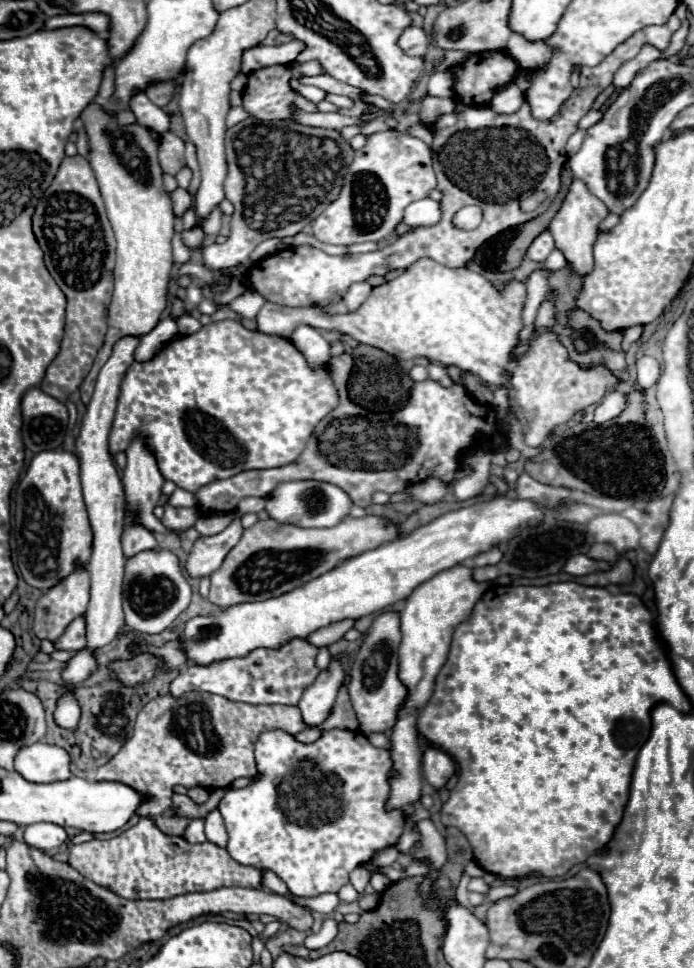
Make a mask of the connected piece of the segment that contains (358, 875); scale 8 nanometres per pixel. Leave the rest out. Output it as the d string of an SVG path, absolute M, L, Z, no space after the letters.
M359 866L357 870L353 870L353 874L351 874L351 884L353 884L353 888L355 888L359 894L365 890L367 882L369 882L369 876L367 876L367 870L365 870L363 866Z

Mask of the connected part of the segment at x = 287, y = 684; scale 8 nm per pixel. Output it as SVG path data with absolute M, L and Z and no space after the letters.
M293 640L281 650L253 650L249 658L233 658L229 662L217 662L217 666L187 666L171 684L171 694L181 696L185 692L209 692L223 696L231 702L245 704L285 704L297 706L303 690L309 688L319 676L315 664L319 648L307 640Z

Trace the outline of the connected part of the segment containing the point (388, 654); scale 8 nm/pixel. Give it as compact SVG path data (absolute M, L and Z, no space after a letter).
M383 612L375 616L363 644L351 664L351 684L349 696L353 710L357 712L361 730L369 732L389 732L397 722L397 712L403 708L409 690L399 680L399 644L401 644L401 620L397 612Z

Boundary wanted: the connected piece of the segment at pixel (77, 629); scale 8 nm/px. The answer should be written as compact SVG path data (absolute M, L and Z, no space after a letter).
M85 616L75 618L69 624L69 630L55 642L59 650L81 650L85 646Z

